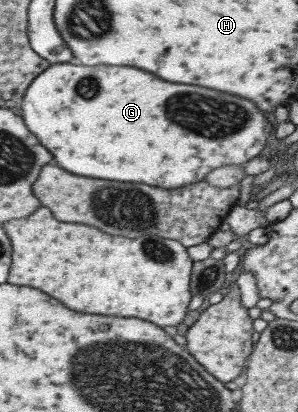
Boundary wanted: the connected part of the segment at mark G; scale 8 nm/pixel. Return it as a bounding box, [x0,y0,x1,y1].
[20,62,272,189]

